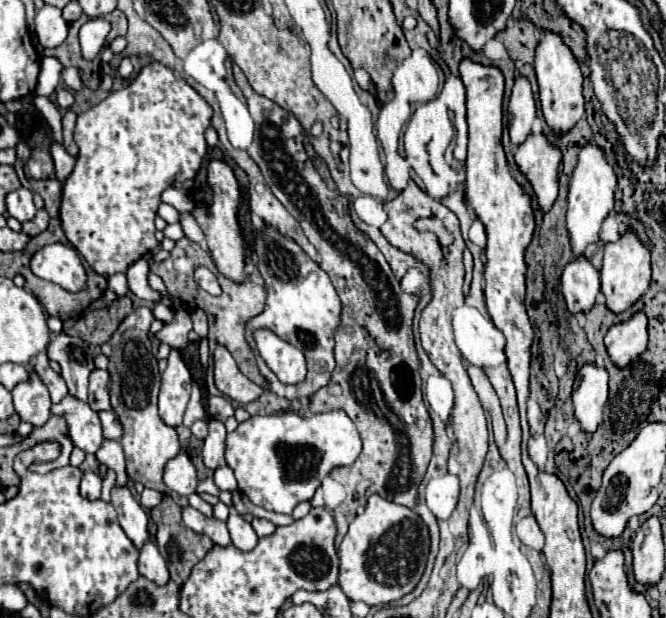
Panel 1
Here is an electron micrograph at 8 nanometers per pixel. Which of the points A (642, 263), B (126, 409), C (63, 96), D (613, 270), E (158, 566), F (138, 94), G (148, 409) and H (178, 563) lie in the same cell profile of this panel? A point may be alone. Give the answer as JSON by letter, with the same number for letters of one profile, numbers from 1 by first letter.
{"A":1,"B":2,"C":3,"D":1,"E":4,"F":5,"G":2,"H":6}

